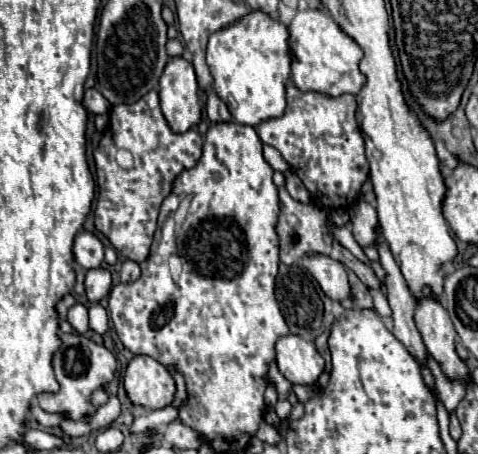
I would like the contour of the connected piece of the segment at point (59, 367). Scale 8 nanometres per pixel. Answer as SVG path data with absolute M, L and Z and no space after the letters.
M61 334L61 340L61 348L53 356L53 370L57 382L61 384L61 390L55 394L39 396L39 406L45 412L61 412L73 420L83 420L83 416L91 416L95 412L95 406L89 402L91 392L97 388L105 388L113 380L115 356L105 346L99 346L81 334Z

